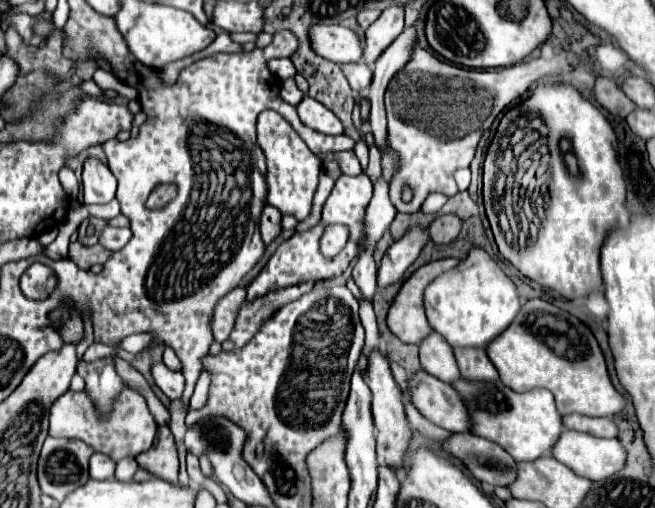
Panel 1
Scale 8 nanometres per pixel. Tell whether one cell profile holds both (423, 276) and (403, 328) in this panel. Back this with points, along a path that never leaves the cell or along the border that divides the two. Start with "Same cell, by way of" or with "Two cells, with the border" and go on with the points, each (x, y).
Same cell, by way of (410, 311)

